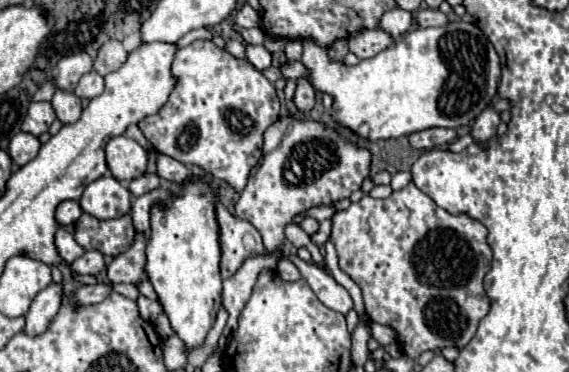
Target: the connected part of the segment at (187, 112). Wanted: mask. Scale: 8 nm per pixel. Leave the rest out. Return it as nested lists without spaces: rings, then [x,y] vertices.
[[[194,40],[192,44],[180,48],[172,64],[172,74],[178,78],[172,96],[160,108],[160,112],[138,122],[140,130],[154,150],[168,154],[186,166],[196,166],[204,172],[212,172],[212,176],[226,180],[236,192],[242,192],[252,166],[262,156],[264,130],[280,118],[280,102],[274,84],[266,80],[264,74],[258,72],[248,60],[234,58],[226,50],[214,46],[210,40]]]

